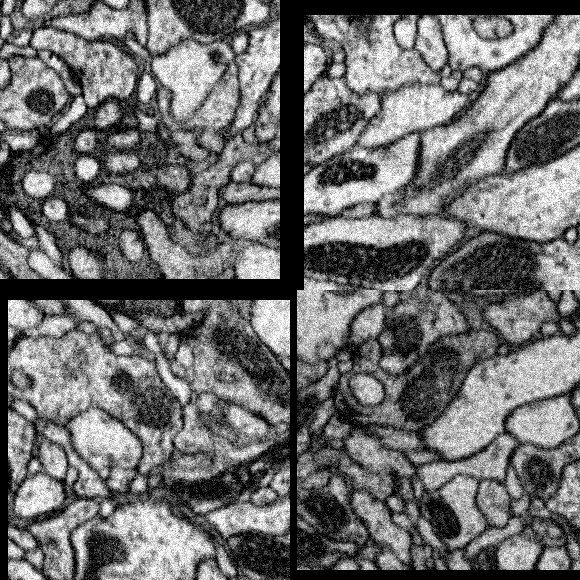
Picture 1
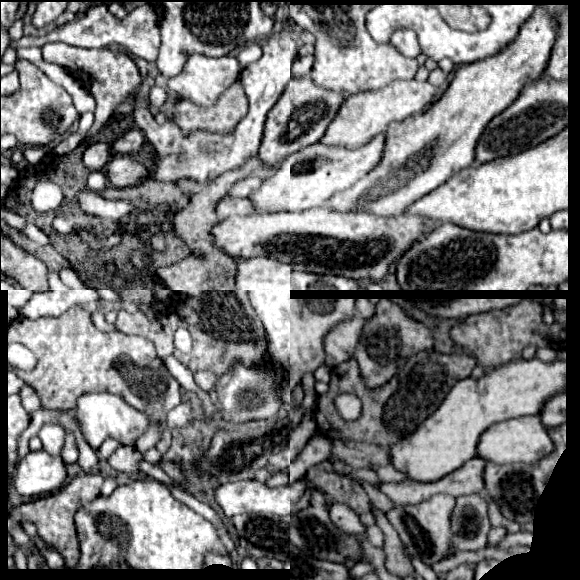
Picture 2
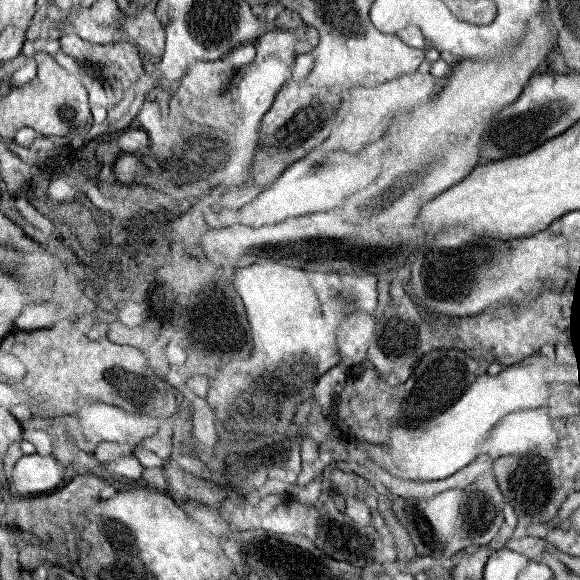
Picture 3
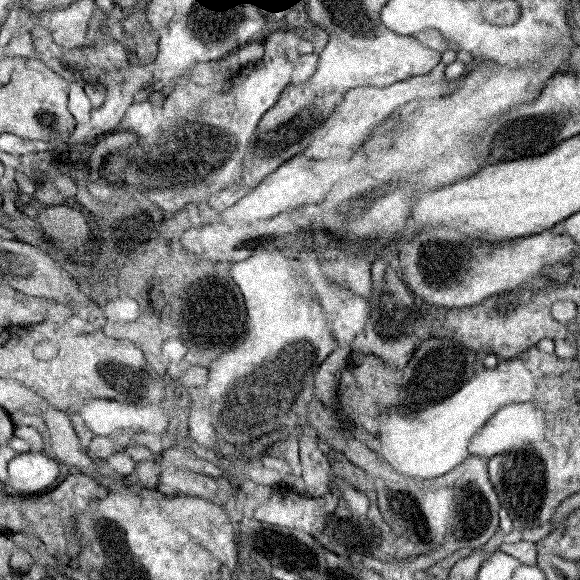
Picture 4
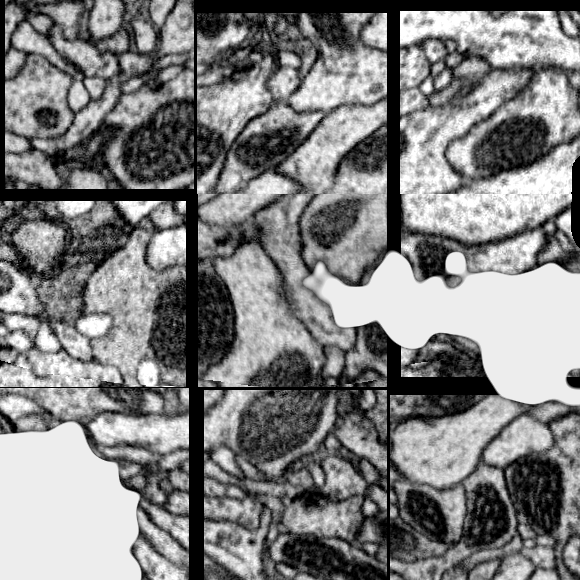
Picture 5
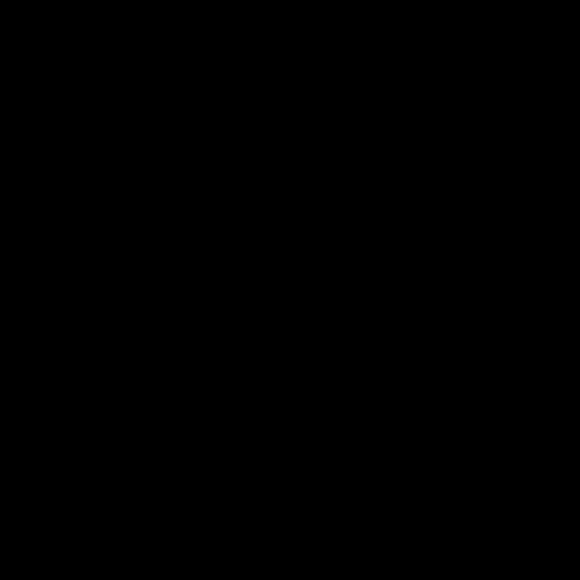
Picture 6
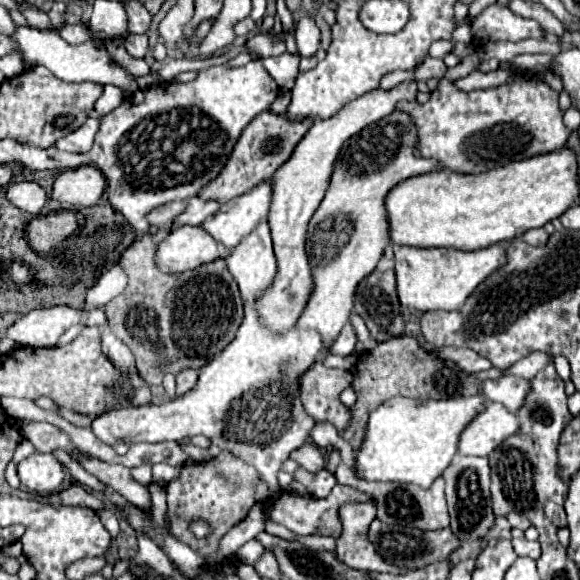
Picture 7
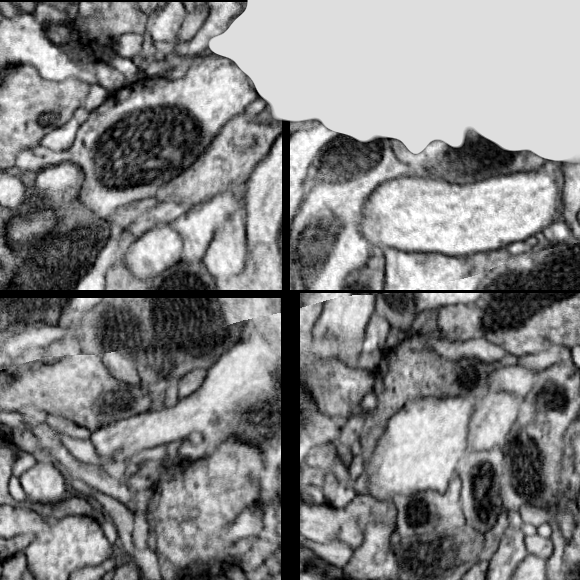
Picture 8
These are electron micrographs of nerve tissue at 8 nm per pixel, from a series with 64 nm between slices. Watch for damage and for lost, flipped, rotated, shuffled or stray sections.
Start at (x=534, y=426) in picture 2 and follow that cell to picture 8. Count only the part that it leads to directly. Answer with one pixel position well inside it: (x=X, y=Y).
(x=495, y=414)

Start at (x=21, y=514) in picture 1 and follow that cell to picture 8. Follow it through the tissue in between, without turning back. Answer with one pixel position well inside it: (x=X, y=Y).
(x=44, y=483)

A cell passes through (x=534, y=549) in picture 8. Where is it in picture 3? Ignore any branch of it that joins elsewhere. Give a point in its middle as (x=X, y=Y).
(x=533, y=547)

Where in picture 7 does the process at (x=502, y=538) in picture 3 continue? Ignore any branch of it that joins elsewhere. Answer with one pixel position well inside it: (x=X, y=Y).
(x=461, y=575)

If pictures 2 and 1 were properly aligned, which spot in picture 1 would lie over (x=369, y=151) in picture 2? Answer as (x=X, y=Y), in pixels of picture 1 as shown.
(x=394, y=161)

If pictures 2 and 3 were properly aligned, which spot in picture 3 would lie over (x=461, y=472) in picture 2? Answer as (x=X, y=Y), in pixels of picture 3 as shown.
(x=474, y=467)

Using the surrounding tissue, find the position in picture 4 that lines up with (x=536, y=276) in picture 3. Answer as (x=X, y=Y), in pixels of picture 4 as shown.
(x=539, y=271)

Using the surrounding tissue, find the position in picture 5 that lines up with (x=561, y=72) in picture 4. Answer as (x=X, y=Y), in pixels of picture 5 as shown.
(x=551, y=66)

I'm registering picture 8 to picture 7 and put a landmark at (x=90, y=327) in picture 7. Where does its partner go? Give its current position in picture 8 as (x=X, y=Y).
(x=65, y=345)

